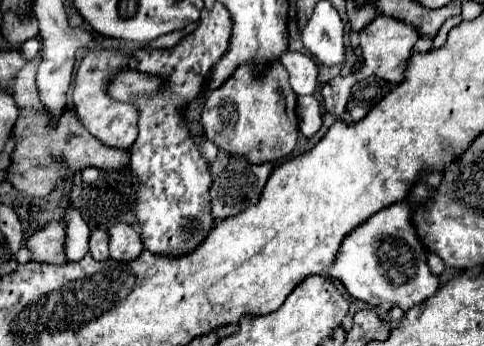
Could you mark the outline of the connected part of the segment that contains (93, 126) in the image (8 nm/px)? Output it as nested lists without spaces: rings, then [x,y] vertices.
[[[92,49],[86,53],[86,57],[80,63],[80,69],[76,73],[74,81],[74,109],[80,123],[104,145],[116,147],[116,149],[128,149],[136,141],[138,135],[138,119],[136,119],[136,107],[130,103],[114,101],[106,95],[106,87],[110,79],[128,65],[130,53],[124,51],[104,51],[104,49]]]

